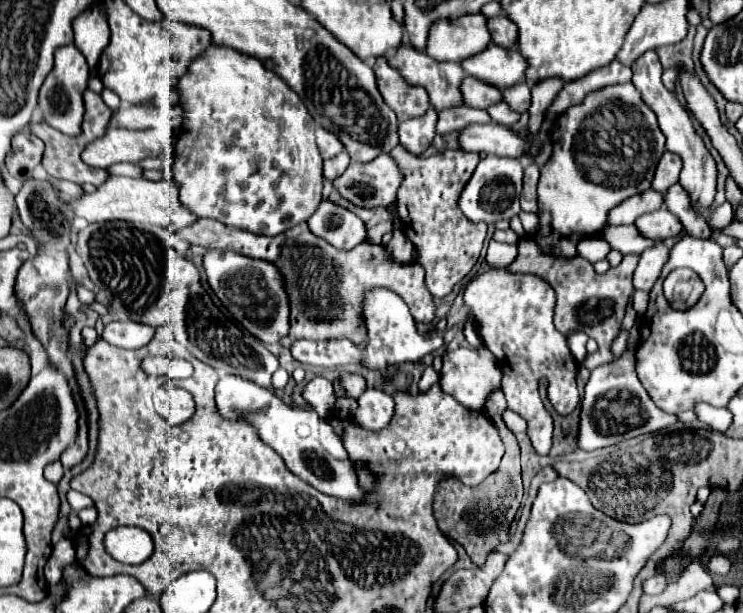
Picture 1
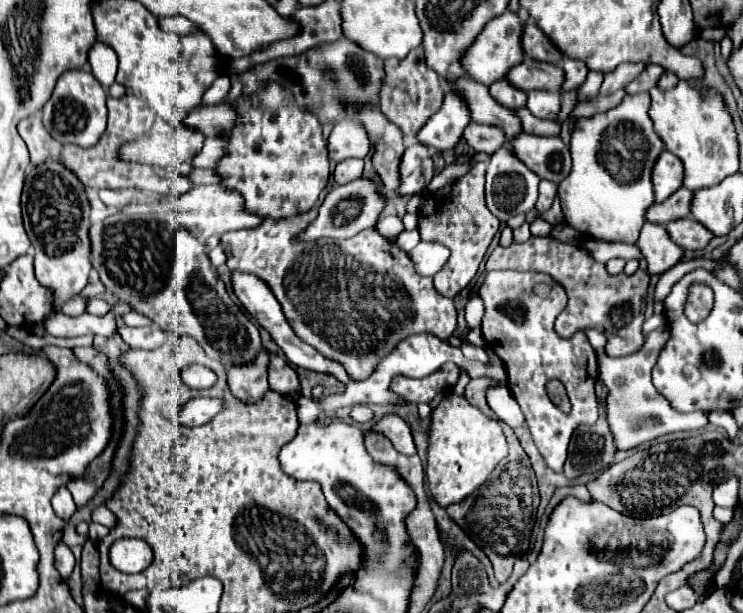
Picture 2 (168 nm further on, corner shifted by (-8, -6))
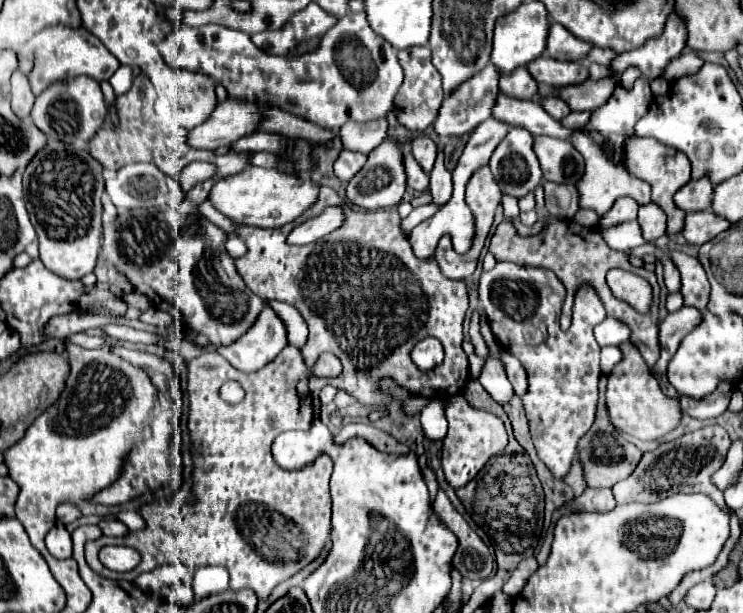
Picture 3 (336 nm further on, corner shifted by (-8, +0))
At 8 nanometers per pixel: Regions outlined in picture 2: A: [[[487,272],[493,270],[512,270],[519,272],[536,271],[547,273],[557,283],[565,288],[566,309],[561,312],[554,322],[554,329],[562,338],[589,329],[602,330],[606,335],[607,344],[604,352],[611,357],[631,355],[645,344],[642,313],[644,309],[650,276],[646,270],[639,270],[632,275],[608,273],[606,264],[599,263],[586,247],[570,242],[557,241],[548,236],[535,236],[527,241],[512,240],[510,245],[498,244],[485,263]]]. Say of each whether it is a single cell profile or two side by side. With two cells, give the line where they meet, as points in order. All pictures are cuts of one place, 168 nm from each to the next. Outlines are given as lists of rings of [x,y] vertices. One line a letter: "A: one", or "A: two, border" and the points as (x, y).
A: one

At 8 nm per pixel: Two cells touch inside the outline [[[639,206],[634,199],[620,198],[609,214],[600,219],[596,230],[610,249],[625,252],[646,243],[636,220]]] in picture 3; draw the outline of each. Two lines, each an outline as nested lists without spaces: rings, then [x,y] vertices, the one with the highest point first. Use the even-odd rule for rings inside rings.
[[[620,198],[613,205],[609,214],[605,214],[598,222],[602,227],[610,227],[616,223],[623,223],[624,221],[636,220],[638,217],[639,204],[631,198]]]
[[[637,220],[616,223],[610,227],[602,227],[598,224],[596,230],[614,251],[625,252],[646,243]]]

